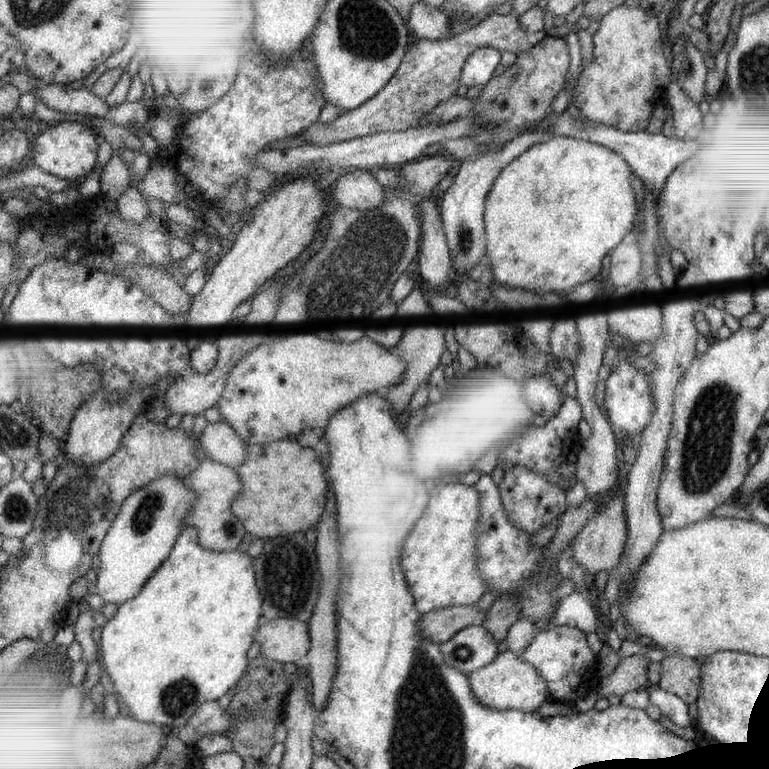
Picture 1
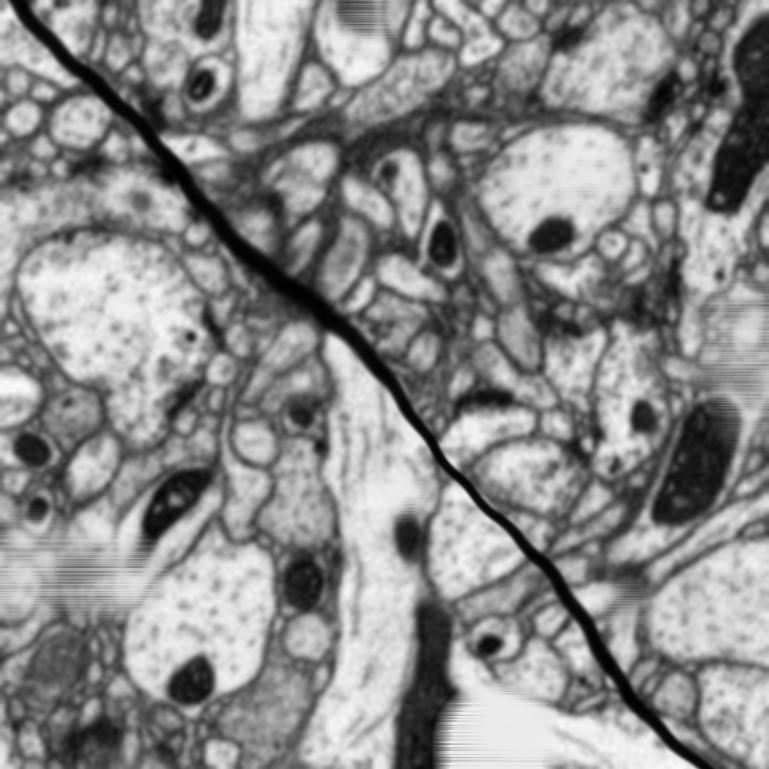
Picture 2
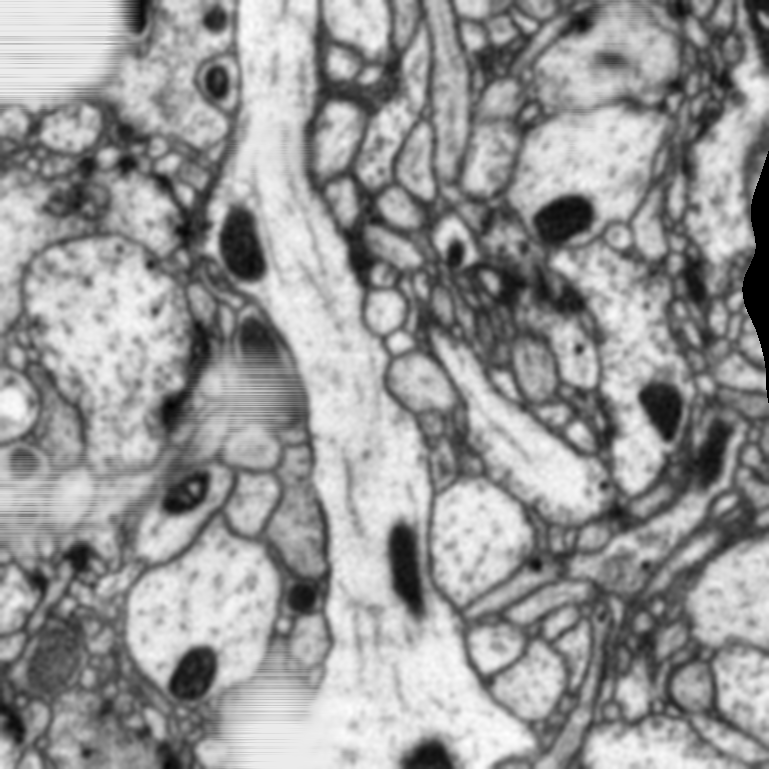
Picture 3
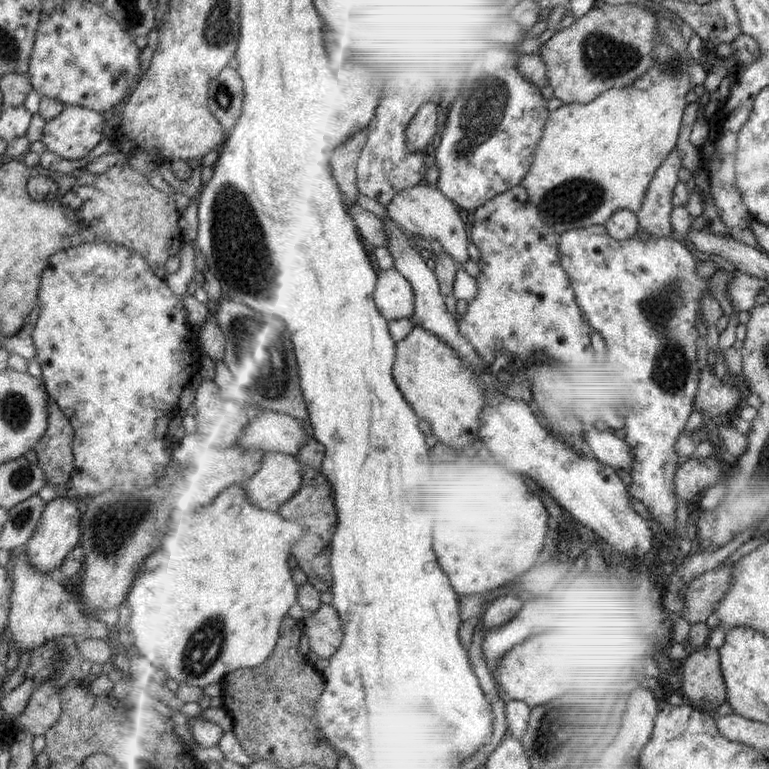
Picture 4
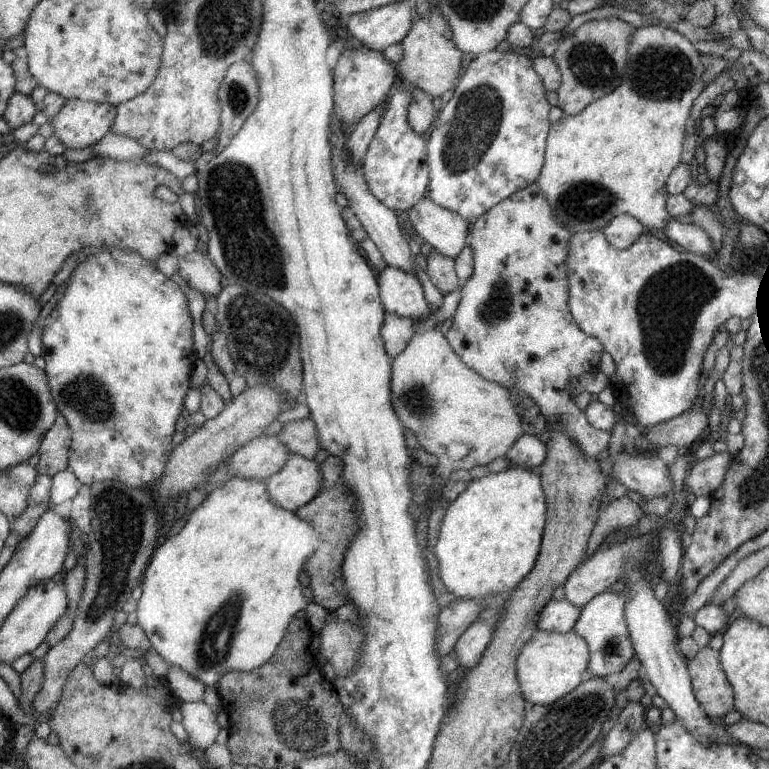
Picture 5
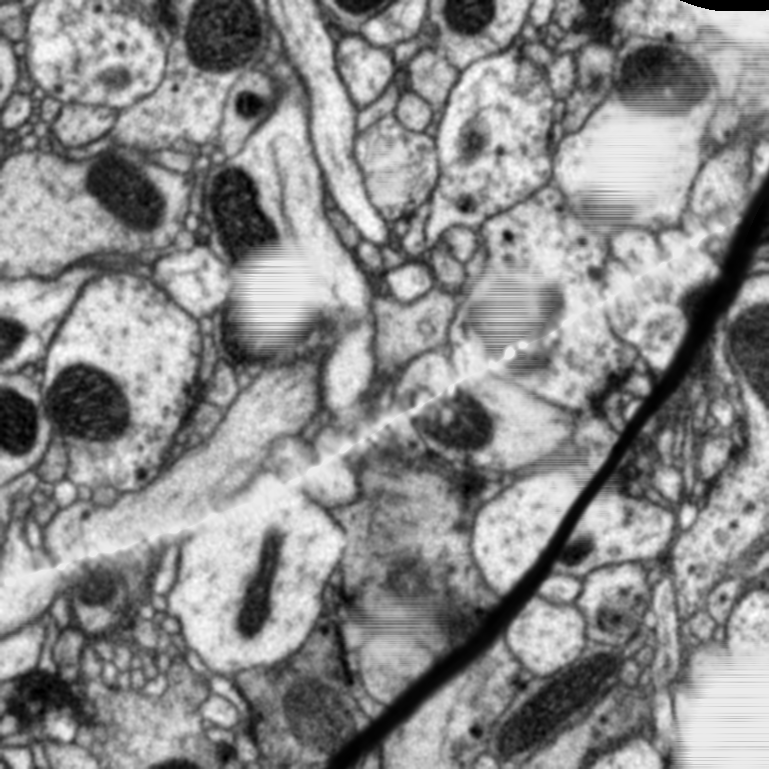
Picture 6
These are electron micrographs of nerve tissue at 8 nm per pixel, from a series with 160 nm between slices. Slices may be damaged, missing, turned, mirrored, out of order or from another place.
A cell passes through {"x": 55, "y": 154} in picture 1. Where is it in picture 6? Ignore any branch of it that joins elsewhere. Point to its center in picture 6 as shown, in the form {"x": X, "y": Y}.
{"x": 77, "y": 125}

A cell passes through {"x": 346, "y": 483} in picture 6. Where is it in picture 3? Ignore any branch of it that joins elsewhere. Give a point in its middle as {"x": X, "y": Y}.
{"x": 256, "y": 495}

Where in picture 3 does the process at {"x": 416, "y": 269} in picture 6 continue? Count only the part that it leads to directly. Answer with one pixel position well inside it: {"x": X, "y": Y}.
{"x": 385, "y": 308}

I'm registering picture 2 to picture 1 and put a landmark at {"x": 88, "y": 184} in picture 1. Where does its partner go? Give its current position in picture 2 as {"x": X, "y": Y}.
{"x": 100, "y": 160}

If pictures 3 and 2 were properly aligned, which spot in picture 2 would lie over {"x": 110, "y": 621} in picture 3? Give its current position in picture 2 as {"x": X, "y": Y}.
{"x": 117, "y": 615}

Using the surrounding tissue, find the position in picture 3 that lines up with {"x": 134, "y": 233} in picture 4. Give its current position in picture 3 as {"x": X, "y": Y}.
{"x": 136, "y": 225}

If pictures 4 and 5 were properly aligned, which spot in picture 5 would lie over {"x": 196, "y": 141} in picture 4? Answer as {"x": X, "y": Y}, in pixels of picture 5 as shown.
{"x": 198, "y": 133}

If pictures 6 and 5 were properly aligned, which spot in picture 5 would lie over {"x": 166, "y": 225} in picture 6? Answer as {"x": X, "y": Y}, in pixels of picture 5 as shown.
{"x": 170, "y": 218}

